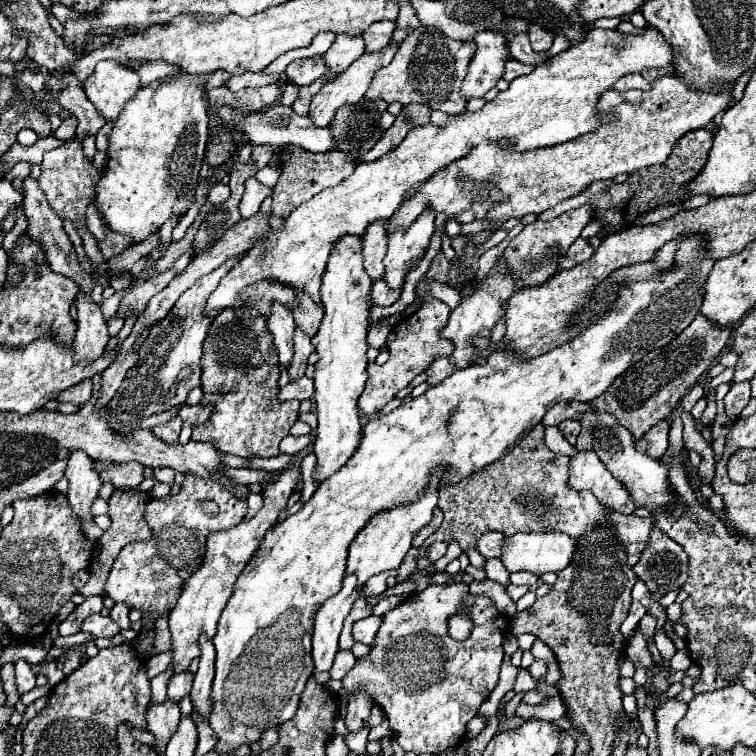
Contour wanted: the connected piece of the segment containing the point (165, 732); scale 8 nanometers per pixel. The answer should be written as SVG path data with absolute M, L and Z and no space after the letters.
M167 699L161 705L151 705L147 711L147 731L155 737L155 751L159 755L165 755L165 745L171 739L171 733L177 731L181 713L179 705L175 705L171 699Z

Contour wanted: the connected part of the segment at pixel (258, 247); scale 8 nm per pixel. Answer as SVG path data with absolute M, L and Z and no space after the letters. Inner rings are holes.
M647 27L645 35L637 35L637 37L635 35L625 35L625 33L619 33L619 31L591 29L581 45L565 49L563 53L555 55L551 61L537 65L535 71L531 71L529 75L523 75L523 77L511 81L509 89L501 91L493 101L487 101L483 105L483 109L473 111L473 113L465 111L461 115L449 115L447 121L439 127L433 125L433 123L425 123L425 125L415 127L413 131L407 133L407 137L403 139L403 143L397 149L393 149L391 153L379 157L377 161L359 163L355 167L353 175L347 177L343 183L339 183L337 187L331 187L331 189L323 189L311 201L299 205L299 209L295 209L285 219L283 229L273 229L269 233L269 237L255 243L255 247L251 247L247 251L247 255L239 261L239 265L235 265L235 269L231 269L231 273L227 273L221 279L219 287L211 293L211 297L207 301L207 311L227 309L227 307L239 305L239 293L247 285L253 285L261 279L275 279L275 281L283 281L283 283L289 283L289 285L297 285L299 289L307 289L311 299L319 307L323 307L321 295L319 295L319 287L321 287L319 277L325 271L325 263L327 263L327 257L329 257L333 245L345 235L361 237L373 221L391 217L391 213L395 213L395 209L401 205L403 195L415 183L427 181L435 171L439 171L439 169L447 167L449 163L453 163L455 159L467 155L481 141L497 141L499 145L509 147L513 151L529 151L529 149L537 149L537 147L559 145L559 143L571 141L579 135L594 131L601 125L601 120L596 117L595 105L603 91L611 89L615 85L615 81L619 77L627 75L627 73L641 71L643 67L669 67L671 61L673 61L671 47L665 43L663 35L653 27ZM261 253L265 255L263 259L259 259Z

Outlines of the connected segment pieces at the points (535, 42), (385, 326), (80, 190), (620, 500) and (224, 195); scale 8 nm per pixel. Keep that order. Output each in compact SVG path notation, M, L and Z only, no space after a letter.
M531 25L527 35L529 35L531 47L535 53L545 53L553 43L553 33L547 33L547 29L543 29L539 25Z
M385 317L381 323L377 323L373 329L369 329L369 335L367 335L369 345L371 347L383 347L391 329L393 329L393 325L389 323L389 317Z
M77 139L65 141L61 147L45 153L43 163L41 163L41 175L39 175L39 187L45 193L49 207L55 211L59 219L69 219L75 227L87 223L85 213L87 207L95 203L95 187L101 179L101 173L93 167L93 163L83 155L83 147Z
M579 451L569 465L569 487L575 491L593 493L605 507L631 515L635 503L631 503L627 489L617 481L609 469L599 461L593 451Z
M221 182L216 183L210 190L208 200L214 204L225 202L230 195L230 188Z

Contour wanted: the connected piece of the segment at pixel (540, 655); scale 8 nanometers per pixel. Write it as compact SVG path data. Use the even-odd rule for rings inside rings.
M541 639L535 641L535 645L531 647L531 653L533 653L535 659L541 659L541 661L545 661L545 663L551 663L551 661L555 659L553 651L551 651L551 649L541 641Z

